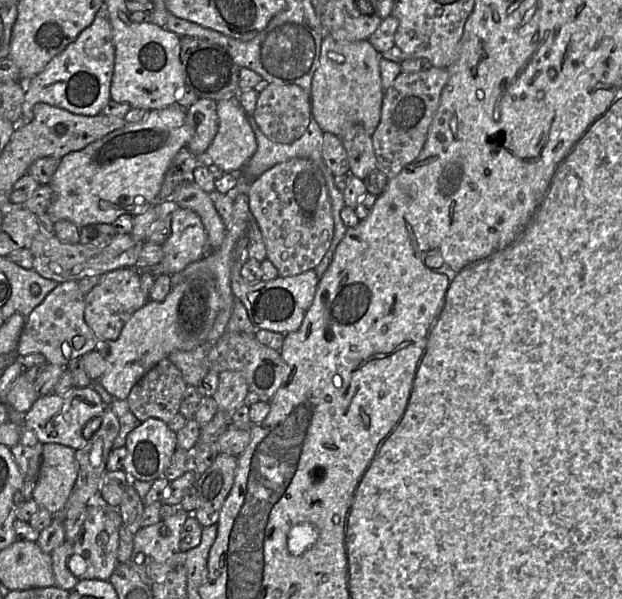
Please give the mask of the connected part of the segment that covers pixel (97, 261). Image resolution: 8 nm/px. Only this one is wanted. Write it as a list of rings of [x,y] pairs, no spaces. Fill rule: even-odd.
[[[39,231],[28,249],[33,255],[33,269],[42,277],[60,284],[67,281],[79,281],[88,275],[102,275],[121,268],[133,268],[137,265],[144,243],[135,240],[131,234],[116,234],[106,245],[66,244],[61,242],[54,233]]]

